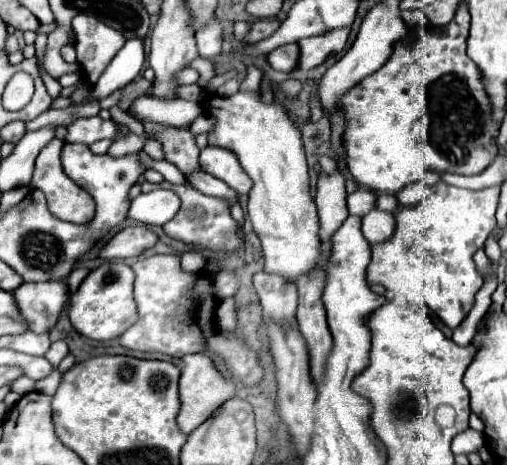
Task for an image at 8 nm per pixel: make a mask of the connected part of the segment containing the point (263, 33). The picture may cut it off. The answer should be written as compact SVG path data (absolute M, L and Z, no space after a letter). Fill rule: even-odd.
M259 19L251 25L251 31L243 43L255 43L255 41L267 39L269 35L273 35L279 29L279 25L281 25L279 19Z

